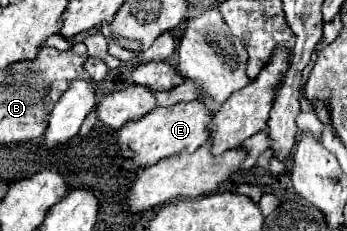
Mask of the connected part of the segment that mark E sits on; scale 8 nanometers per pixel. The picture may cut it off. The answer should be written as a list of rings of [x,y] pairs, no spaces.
[[[200,100],[182,102],[174,108],[154,108],[140,120],[130,120],[116,134],[116,144],[120,156],[126,160],[134,160],[138,166],[152,166],[158,160],[176,156],[180,152],[194,152],[202,144],[208,142],[208,122],[212,114]]]

